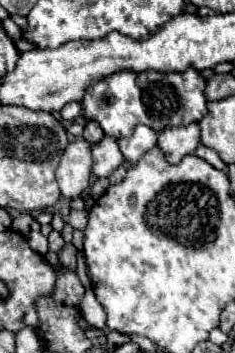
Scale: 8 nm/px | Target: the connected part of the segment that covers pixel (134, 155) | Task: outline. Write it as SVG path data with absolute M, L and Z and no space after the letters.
M137 124L129 138L121 138L119 146L129 162L137 162L145 152L149 152L157 144L157 132L145 124Z

